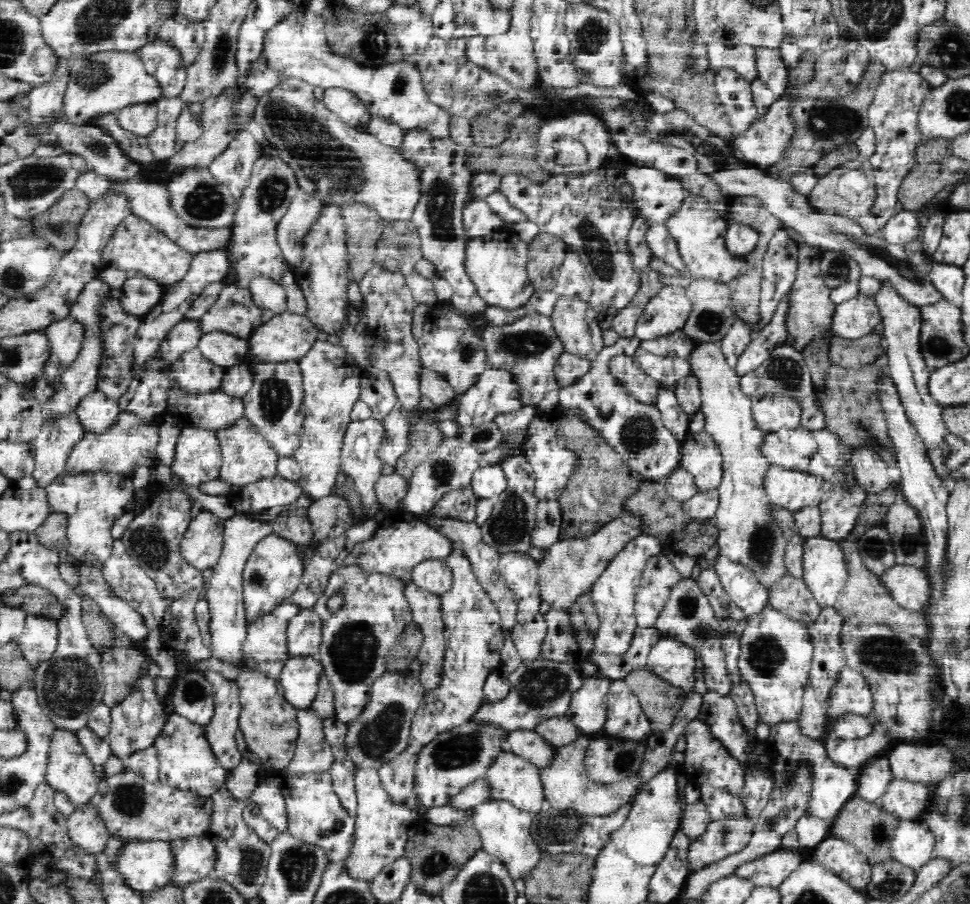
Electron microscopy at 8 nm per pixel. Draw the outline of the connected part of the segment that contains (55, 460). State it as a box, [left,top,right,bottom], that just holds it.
[29,412,84,491]

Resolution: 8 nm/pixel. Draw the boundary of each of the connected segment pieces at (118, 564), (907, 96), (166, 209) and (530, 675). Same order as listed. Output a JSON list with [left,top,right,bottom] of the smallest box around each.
[[101,540,171,634],[854,67,930,238],[126,176,236,267],[468,607,597,733]]

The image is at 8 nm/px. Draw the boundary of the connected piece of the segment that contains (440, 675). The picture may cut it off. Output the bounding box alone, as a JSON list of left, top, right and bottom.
[406,582,446,693]

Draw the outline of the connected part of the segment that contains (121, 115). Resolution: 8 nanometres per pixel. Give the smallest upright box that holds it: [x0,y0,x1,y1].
[116,103,157,138]

